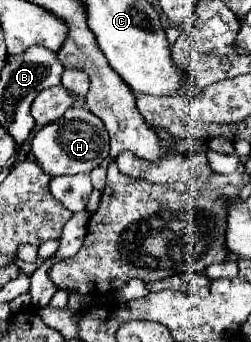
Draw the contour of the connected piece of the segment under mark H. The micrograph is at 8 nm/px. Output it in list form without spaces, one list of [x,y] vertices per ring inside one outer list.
[[[84,106],[68,108],[60,120],[38,130],[30,142],[30,148],[48,176],[90,172],[100,166],[100,162],[106,160],[110,154],[108,132],[104,128],[104,122],[98,116],[90,114],[90,110],[86,110]]]

